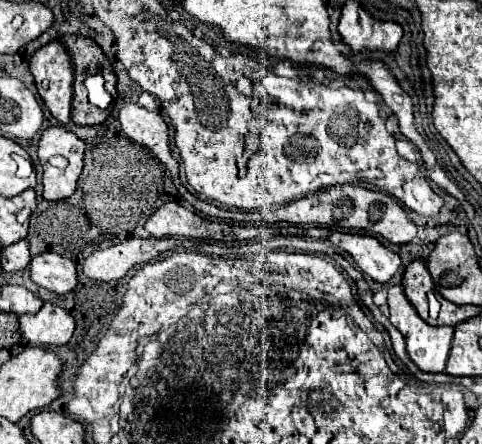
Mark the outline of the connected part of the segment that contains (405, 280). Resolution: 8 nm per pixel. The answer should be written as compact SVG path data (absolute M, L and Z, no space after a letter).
M422 259L412 261L402 277L402 287L404 287L404 295L406 299L412 303L412 307L418 311L418 315L424 321L432 321L428 317L428 305L426 305L426 293L434 289L432 277L424 265Z

